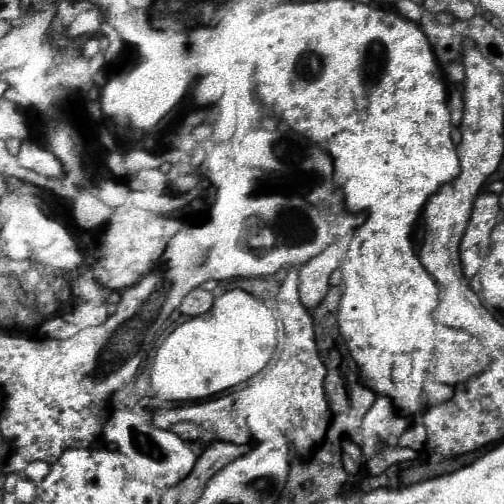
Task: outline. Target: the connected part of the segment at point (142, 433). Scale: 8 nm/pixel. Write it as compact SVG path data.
M116 410L104 426L104 438L118 446L118 452L126 454L142 472L142 476L158 488L176 486L184 480L194 468L196 454L190 448L190 442L178 438L170 430L160 430L152 422L134 414L132 410Z

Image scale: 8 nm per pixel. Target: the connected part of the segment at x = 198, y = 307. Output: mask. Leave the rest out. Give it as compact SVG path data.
M194 288L194 290L190 290L184 296L184 300L182 300L182 304L180 304L178 310L182 314L186 314L186 316L198 316L198 314L208 312L210 306L212 306L212 302L214 302L212 292L206 292L202 288Z

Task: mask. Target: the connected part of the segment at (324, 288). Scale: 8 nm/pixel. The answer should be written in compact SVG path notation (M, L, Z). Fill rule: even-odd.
M334 242L330 244L322 254L310 258L310 262L304 262L300 266L300 302L306 308L316 308L322 298L326 296L330 284L328 278L332 274L332 270L338 268L338 262L342 258L344 252L344 244L342 242Z

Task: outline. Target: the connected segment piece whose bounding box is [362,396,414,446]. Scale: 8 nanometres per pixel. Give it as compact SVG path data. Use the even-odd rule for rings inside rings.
M376 396L372 408L362 418L362 430L366 434L372 434L374 440L396 446L400 434L412 424L412 420L412 416L400 416L392 404L392 398Z

